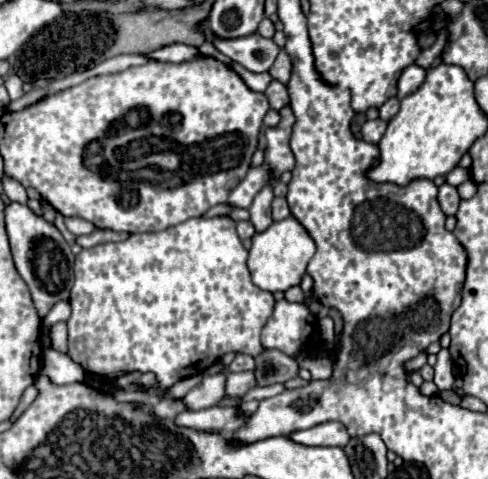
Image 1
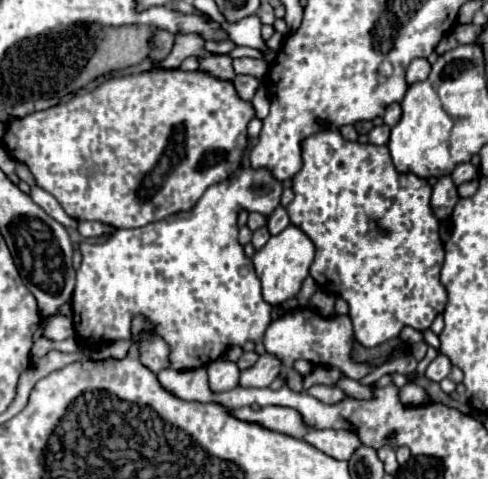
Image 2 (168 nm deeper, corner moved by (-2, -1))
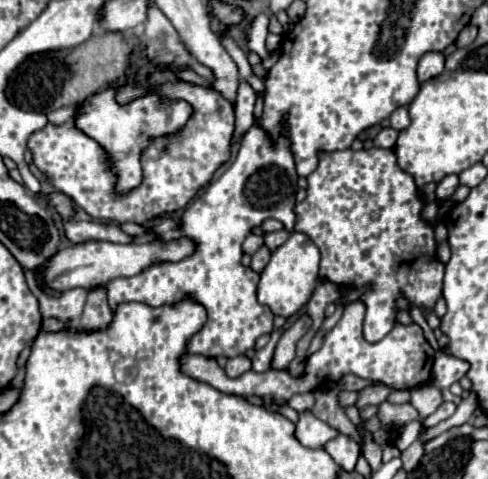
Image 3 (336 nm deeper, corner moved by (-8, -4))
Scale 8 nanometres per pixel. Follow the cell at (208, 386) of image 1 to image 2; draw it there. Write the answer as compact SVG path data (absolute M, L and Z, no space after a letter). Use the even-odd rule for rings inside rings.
M218 359L218 361L212 361L208 365L208 377L210 377L212 391L230 391L238 385L240 369L232 361Z

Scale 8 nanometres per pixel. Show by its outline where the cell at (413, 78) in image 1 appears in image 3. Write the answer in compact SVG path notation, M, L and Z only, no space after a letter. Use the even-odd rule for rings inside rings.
M428 52L418 62L418 82L424 84L436 78L444 70L444 56L440 52Z

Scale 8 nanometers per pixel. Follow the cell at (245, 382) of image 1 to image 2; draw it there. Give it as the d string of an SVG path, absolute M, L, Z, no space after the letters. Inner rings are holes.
M272 353L260 355L254 367L242 371L240 385L242 387L268 387L280 373L284 371L284 365L274 357Z

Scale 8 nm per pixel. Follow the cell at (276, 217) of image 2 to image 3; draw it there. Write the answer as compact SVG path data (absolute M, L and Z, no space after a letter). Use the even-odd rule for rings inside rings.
M282 228L282 230L278 230L278 232L266 234L266 236L264 236L264 244L274 252L280 244L284 244L284 240L288 240L288 236L290 236L290 232L288 232L286 228Z

